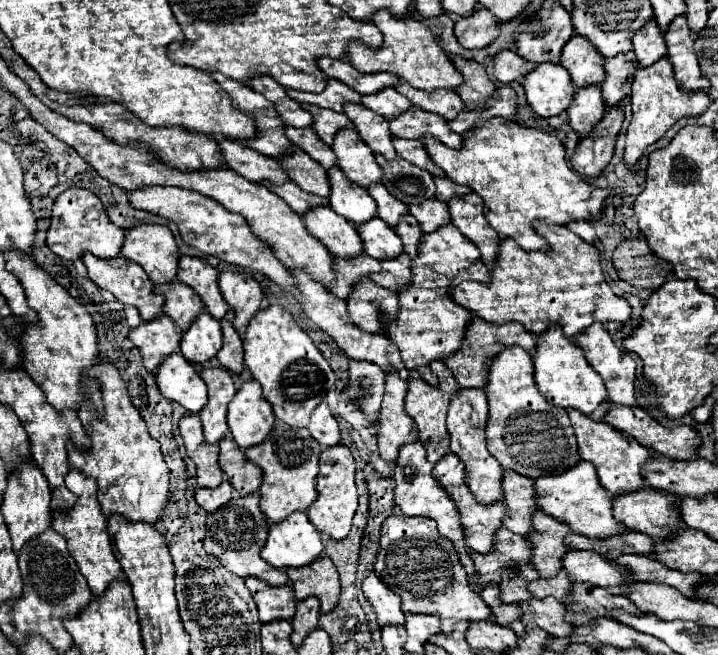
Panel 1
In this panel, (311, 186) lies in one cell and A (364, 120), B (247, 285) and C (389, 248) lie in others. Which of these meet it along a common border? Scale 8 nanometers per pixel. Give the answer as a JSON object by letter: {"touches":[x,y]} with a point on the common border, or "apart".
{"A":"apart","B":"apart","C":"apart"}

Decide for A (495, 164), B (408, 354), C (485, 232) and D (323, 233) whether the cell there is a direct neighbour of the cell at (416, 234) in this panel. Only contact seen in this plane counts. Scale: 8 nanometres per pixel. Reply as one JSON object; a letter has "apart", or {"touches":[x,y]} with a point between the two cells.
{"A":"apart","B":{"touches":[418,247]},"C":"apart","D":"apart"}

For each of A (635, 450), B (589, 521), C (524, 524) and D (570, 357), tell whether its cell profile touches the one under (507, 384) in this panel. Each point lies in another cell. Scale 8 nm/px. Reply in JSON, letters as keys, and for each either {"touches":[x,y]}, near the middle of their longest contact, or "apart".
{"A":{"touches":[574,433]},"B":{"touches":[560,473]},"C":{"touches":[519,473]},"D":{"touches":[540,391]}}

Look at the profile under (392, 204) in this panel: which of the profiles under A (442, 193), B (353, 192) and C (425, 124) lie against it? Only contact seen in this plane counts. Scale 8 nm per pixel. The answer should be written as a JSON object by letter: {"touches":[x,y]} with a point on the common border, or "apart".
{"A":"apart","B":{"touches":[374,200]},"C":"apart"}

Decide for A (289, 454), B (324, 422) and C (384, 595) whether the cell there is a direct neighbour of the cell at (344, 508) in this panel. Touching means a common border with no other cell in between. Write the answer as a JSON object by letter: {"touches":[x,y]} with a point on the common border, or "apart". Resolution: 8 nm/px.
{"A":{"touches":[315,481]},"B":{"touches":[330,446]},"C":"apart"}

